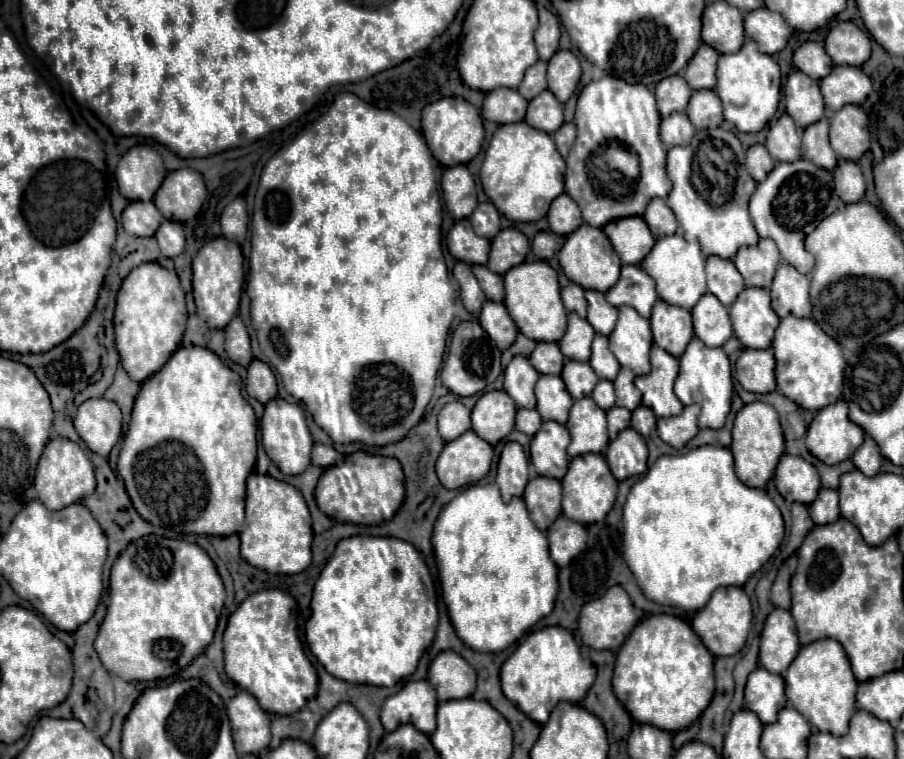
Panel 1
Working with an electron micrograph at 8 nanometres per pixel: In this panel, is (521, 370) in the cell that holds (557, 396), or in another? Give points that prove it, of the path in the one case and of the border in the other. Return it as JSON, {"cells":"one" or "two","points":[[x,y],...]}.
{"cells":"two","points":[[536,409],[534,387],[536,386],[537,380],[539,379],[540,375]]}

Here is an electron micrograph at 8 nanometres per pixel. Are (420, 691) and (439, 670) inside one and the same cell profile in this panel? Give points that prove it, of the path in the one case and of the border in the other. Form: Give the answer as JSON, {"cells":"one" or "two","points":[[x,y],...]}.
{"cells":"two","points":[[427,679],[430,682],[430,685],[434,688],[434,691],[437,695],[438,703]]}

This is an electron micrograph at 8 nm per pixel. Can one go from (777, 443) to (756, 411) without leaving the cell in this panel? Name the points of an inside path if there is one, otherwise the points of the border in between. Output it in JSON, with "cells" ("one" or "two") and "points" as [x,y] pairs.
{"cells":"one","points":[[776,435]]}

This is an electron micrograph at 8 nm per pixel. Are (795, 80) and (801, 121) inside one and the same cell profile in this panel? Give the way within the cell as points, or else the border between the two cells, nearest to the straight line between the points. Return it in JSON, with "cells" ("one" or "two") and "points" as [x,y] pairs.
{"cells":"one","points":[[796,94],[806,114]]}

